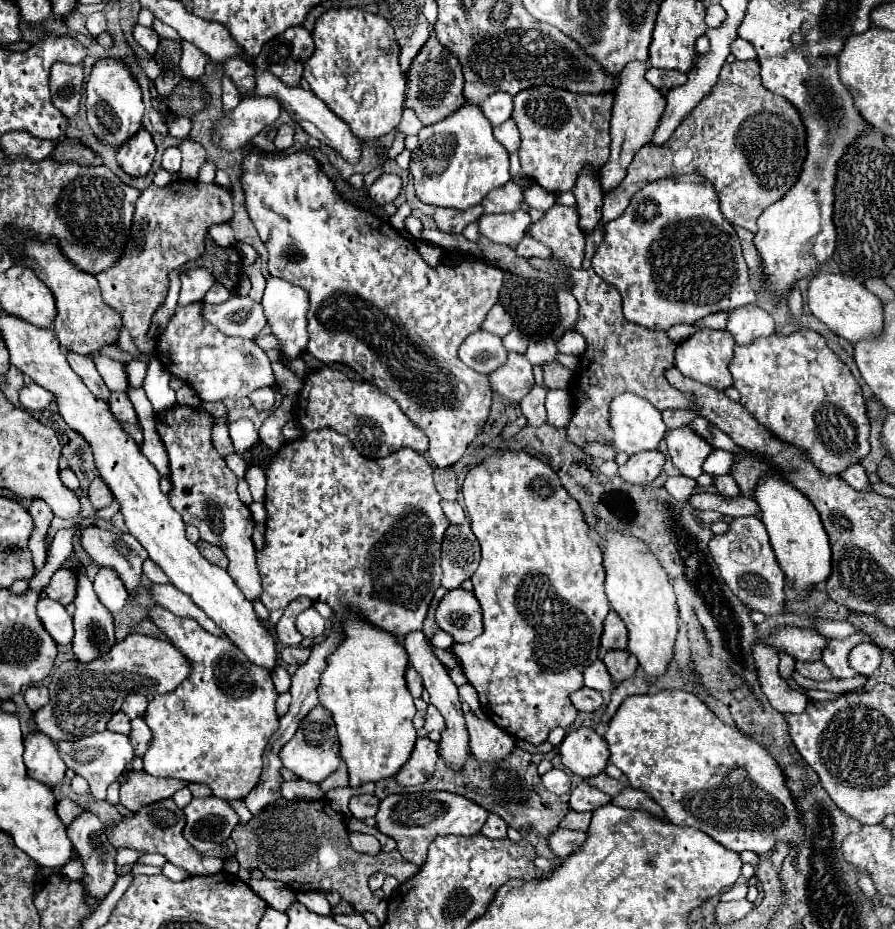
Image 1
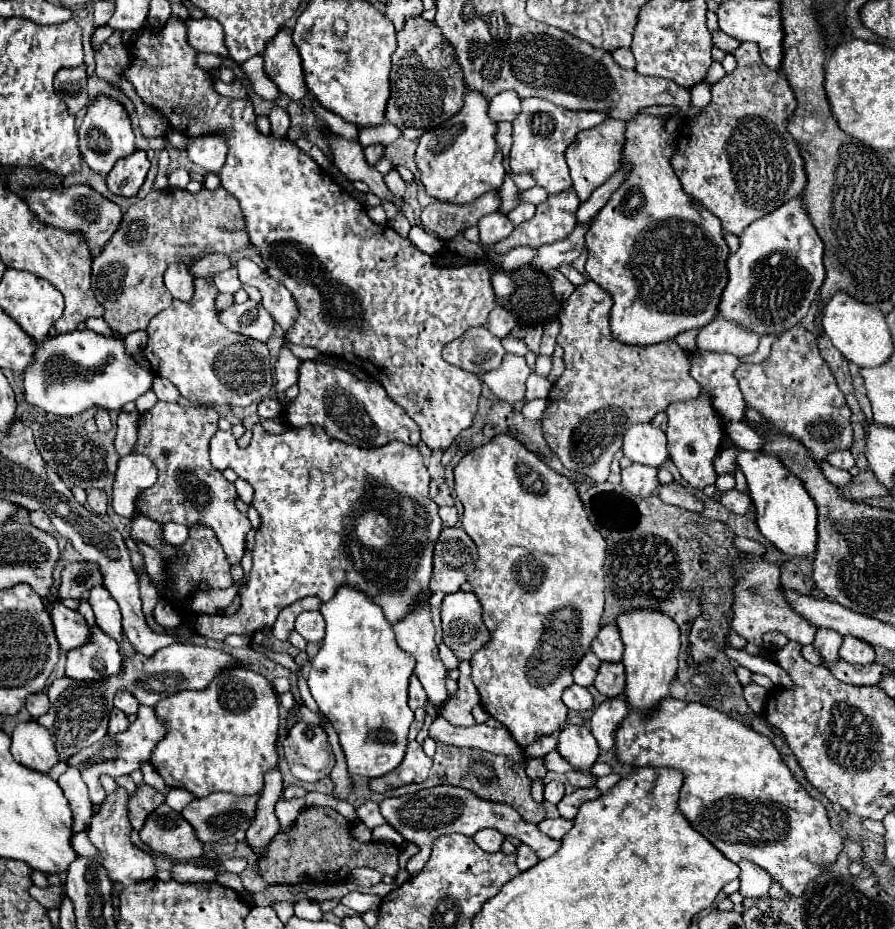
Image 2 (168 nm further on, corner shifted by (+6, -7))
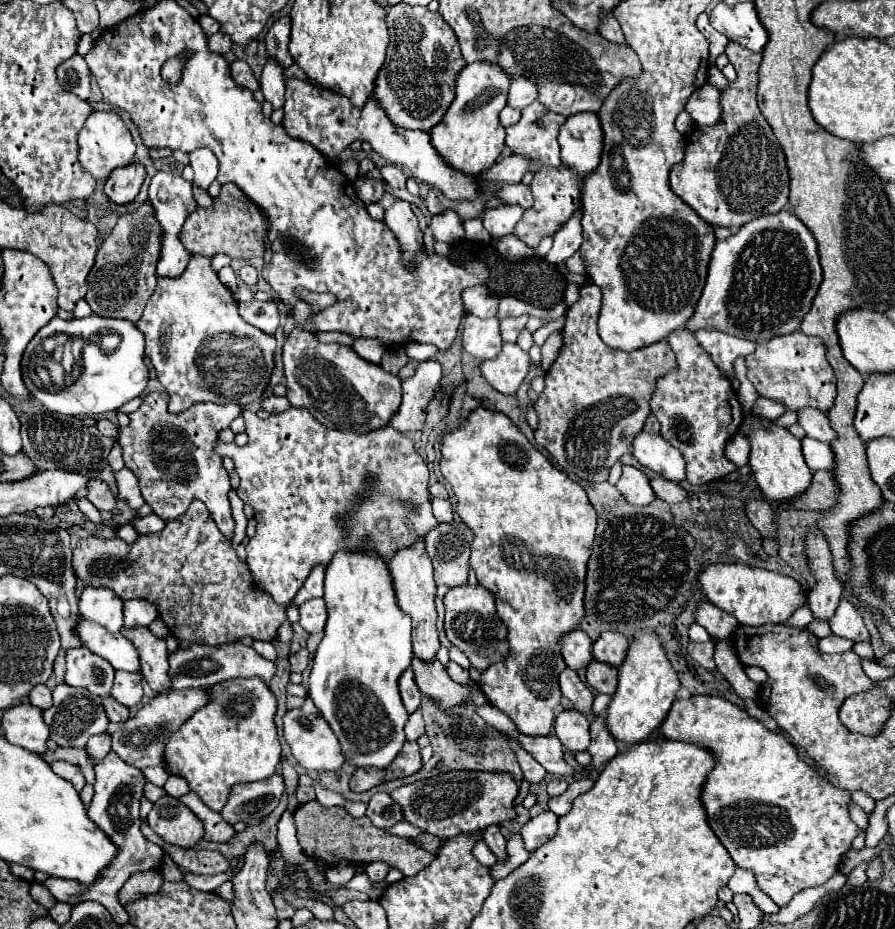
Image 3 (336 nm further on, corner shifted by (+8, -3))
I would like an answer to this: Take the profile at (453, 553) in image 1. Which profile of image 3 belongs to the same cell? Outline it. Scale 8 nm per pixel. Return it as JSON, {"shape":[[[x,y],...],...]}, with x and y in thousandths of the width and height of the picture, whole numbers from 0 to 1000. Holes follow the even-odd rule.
{"shape":[[[509,559],[509,563],[494,563],[474,578],[478,600],[485,608],[487,630],[521,630],[525,584],[530,582],[530,574],[512,561],[514,559]]]}

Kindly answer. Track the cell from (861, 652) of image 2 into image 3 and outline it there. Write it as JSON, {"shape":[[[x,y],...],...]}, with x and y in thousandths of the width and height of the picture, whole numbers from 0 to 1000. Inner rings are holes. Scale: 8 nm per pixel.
{"shape":[[[939,647],[939,653],[934,656],[934,662],[927,668],[927,677],[932,684],[952,692],[972,692],[972,681],[963,671],[961,660],[952,653],[950,647]]]}

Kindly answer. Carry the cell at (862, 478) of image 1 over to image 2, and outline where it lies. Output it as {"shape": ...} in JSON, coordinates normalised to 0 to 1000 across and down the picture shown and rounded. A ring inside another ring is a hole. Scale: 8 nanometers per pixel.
{"shape":[[[932,483],[930,488],[925,488],[923,496],[925,496],[927,501],[936,503],[936,505],[943,505],[943,507],[947,507],[947,505],[954,501],[954,492],[952,492],[952,488],[945,485],[945,483]]]}

